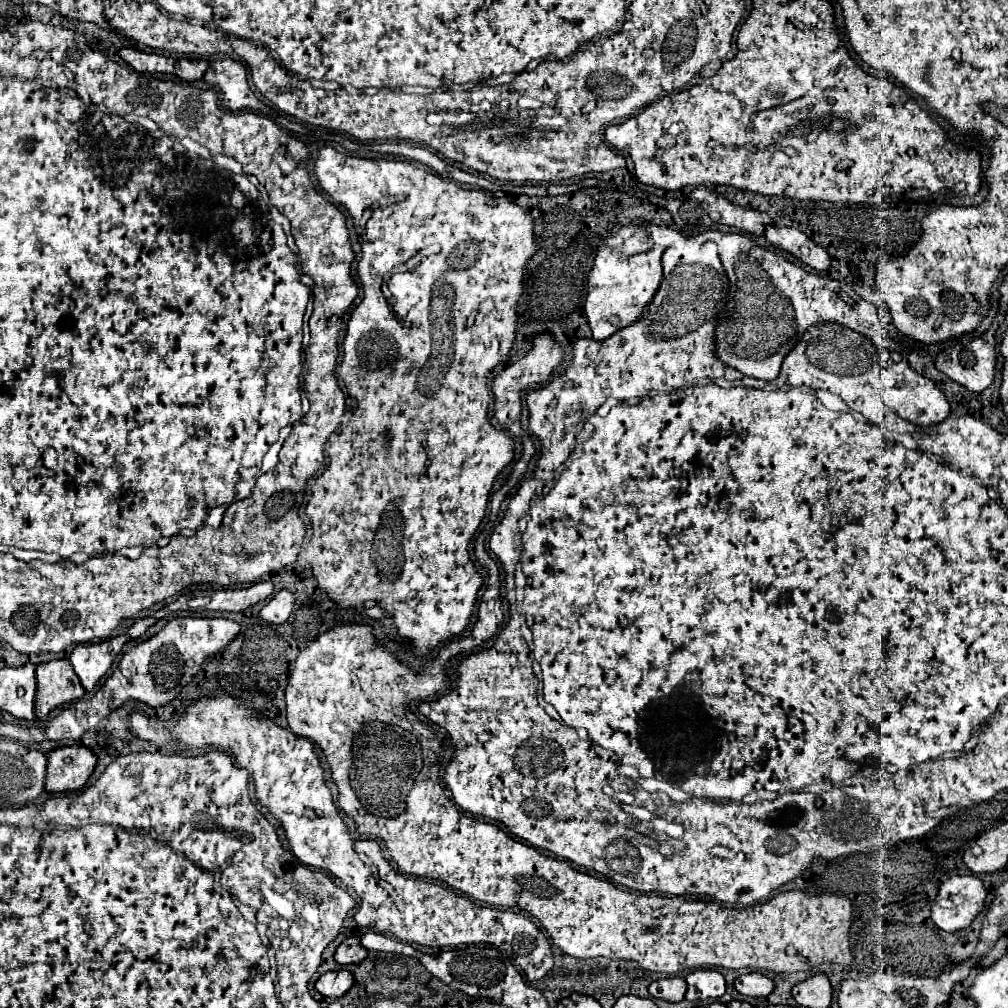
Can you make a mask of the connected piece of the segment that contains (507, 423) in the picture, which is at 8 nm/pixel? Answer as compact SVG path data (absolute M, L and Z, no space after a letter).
M538 334L534 338L534 348L516 364L510 364L508 368L504 368L492 382L492 390L496 396L496 404L494 404L494 418L498 420L498 424L508 430L510 434L524 434L524 430L520 428L520 412L522 412L522 390L542 384L550 378L550 374L554 374L554 370L560 366L562 358L564 358L564 350L562 346L550 336L550 334Z

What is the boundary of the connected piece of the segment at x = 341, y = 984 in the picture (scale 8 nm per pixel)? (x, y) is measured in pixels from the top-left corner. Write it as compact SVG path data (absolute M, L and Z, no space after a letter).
M336 970L322 974L316 980L316 990L328 998L340 998L352 988L352 984L354 984L354 976L348 970Z

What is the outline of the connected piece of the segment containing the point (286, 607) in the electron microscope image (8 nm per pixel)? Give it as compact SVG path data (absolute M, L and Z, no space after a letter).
M280 590L262 610L260 618L268 624L284 624L290 618L290 612L294 608L294 594L288 590Z

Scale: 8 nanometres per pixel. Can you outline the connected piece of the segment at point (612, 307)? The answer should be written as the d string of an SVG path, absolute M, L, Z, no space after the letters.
M618 224L612 236L604 238L598 248L586 296L586 316L594 332L594 340L606 340L614 332L638 322L652 302L662 280L662 254L676 240L676 230L662 224L648 224L650 244L646 246L646 226L644 224Z

